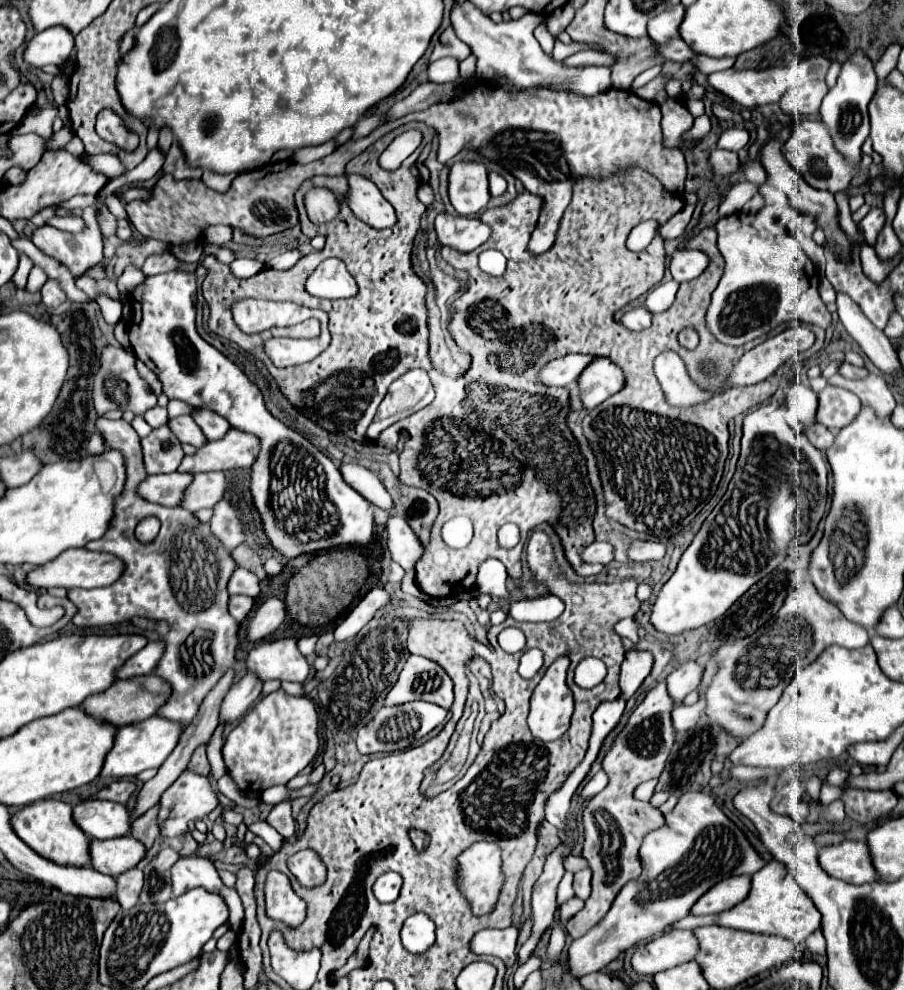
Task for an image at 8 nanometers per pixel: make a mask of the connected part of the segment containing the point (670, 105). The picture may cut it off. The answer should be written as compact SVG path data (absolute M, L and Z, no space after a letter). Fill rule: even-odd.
M669 98L667 102L663 102L661 114L663 114L661 130L665 148L689 150L701 142L701 140L683 140L683 134L693 126L693 116L685 110L685 104L681 100Z

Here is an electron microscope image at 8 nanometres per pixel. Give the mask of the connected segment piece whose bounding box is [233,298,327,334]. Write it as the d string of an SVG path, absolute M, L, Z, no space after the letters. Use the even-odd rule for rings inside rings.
M241 300L233 306L235 324L243 332L261 332L271 326L293 326L307 318L327 318L323 310L311 310L291 302L263 302L263 300Z

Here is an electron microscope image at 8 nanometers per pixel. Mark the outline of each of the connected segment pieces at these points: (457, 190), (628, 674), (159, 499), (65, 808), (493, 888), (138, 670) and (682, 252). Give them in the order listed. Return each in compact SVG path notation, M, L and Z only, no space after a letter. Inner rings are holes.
M457 162L450 167L448 195L461 216L479 214L489 202L487 168L479 162Z
M627 652L623 668L621 668L621 696L629 700L635 690L641 686L641 682L647 678L653 666L651 652Z
M171 472L171 474L153 474L141 480L141 488L137 488L137 494L143 500L161 504L161 506L177 506L183 498L183 490L191 482L191 474Z
M39 800L29 806L19 808L11 816L11 828L13 832L29 844L39 856L45 856L47 860L55 860L57 864L73 864L73 866L89 866L89 838L81 828L73 824L71 818L71 806L57 800Z
M477 842L461 854L463 892L475 916L487 916L501 894L501 850L495 842Z
M149 642L141 652L133 654L121 668L117 668L117 680L127 680L133 676L145 676L151 674L163 654L161 642Z
M677 248L673 252L669 270L673 274L673 280L681 284L701 276L707 266L709 266L709 256L705 256L705 252L691 248Z

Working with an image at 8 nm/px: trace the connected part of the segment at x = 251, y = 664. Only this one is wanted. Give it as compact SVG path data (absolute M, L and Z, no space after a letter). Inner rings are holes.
M283 638L263 642L249 652L247 670L253 672L261 682L267 680L289 680L305 682L309 664L297 648L295 638Z

